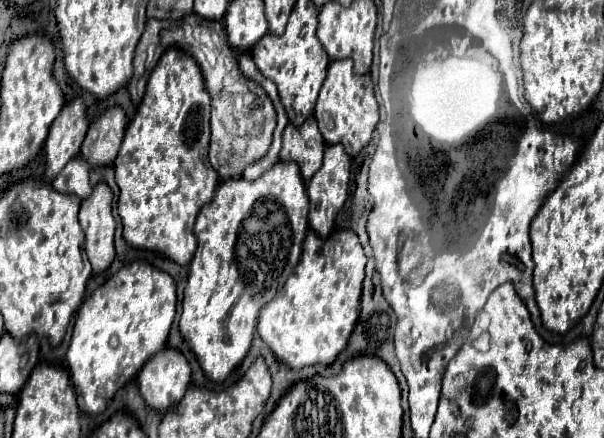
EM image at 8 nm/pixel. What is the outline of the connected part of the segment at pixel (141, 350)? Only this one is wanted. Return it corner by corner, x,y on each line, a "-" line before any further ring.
146,261
122,267
82,303
66,351
66,363
78,405
84,413
96,415
104,411
112,395
140,371
144,361
160,351
160,347
166,347
174,315
174,279

